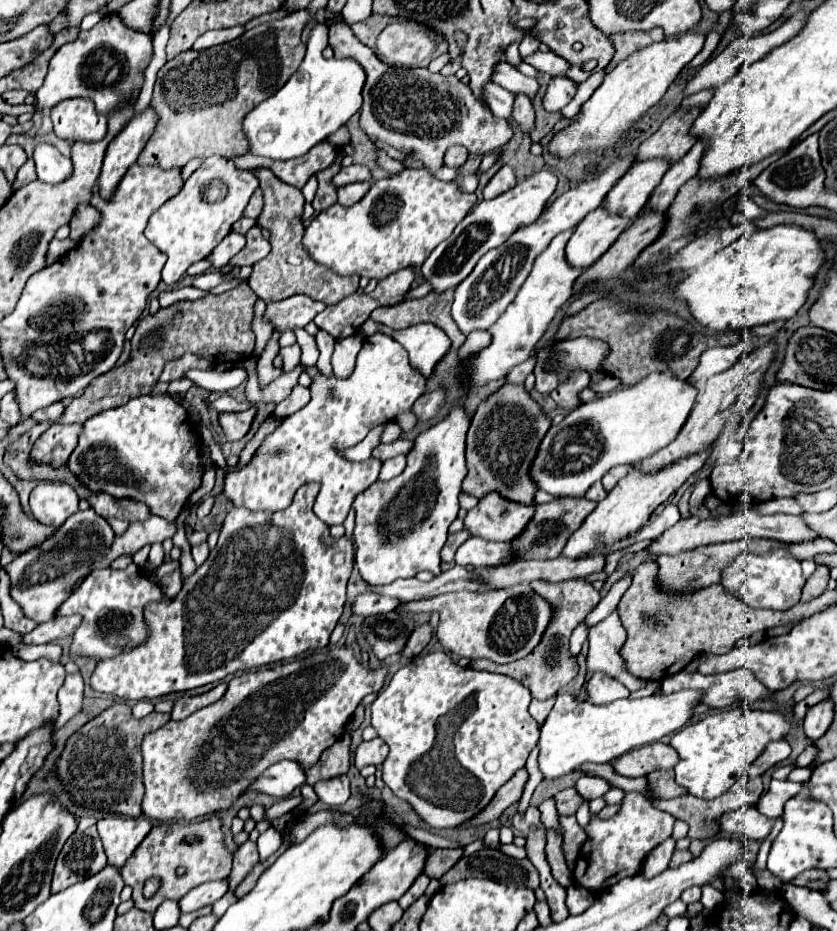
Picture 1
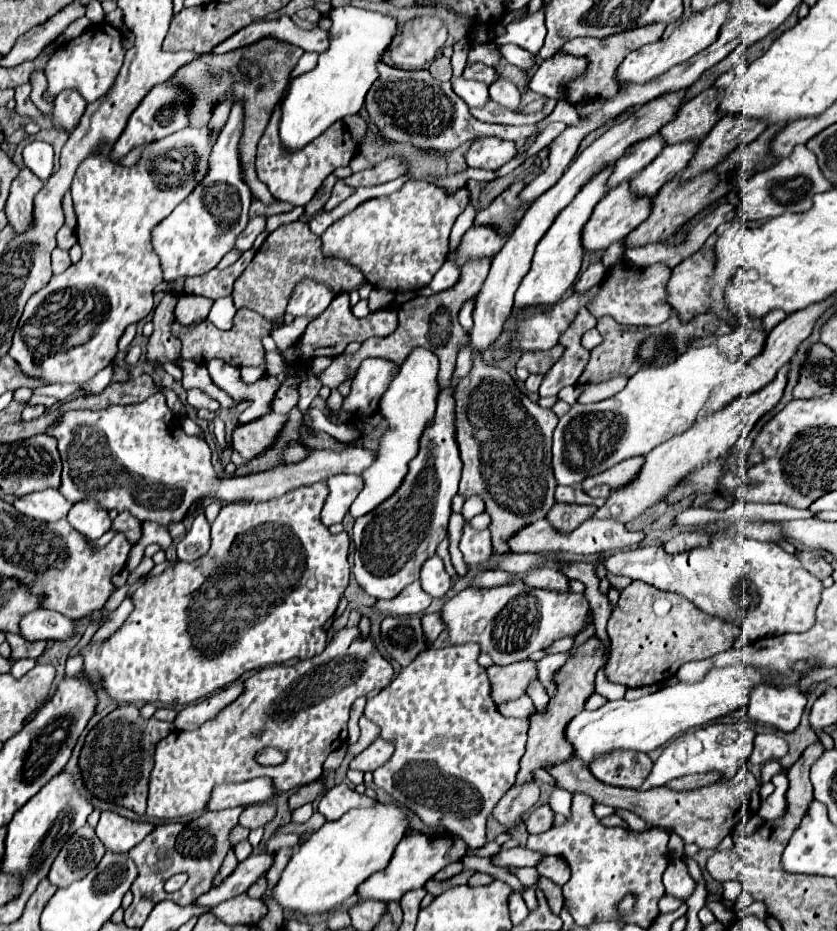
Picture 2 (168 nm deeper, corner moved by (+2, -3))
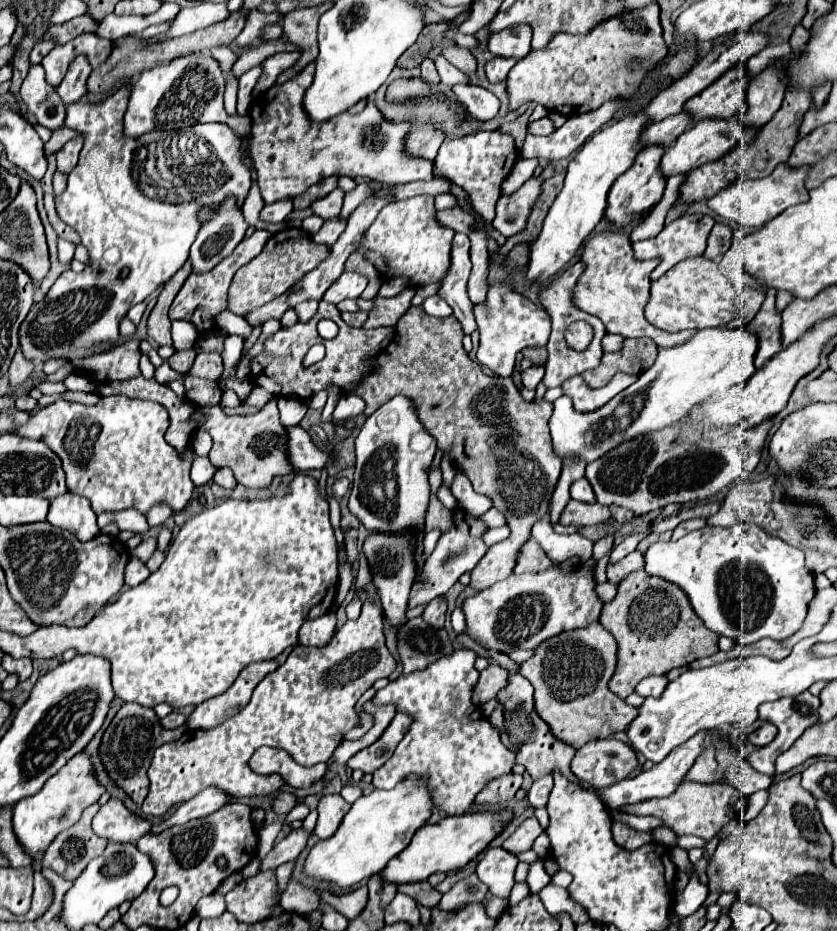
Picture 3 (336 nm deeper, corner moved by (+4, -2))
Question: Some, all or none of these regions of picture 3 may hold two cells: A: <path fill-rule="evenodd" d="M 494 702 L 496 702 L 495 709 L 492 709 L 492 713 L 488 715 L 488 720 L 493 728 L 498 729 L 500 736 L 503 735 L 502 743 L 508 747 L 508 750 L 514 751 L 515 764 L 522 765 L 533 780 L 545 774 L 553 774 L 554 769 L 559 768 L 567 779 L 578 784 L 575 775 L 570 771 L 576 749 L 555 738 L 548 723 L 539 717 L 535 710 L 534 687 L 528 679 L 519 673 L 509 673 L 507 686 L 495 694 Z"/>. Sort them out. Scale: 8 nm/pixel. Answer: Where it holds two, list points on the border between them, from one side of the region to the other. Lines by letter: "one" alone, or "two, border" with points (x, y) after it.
A: one

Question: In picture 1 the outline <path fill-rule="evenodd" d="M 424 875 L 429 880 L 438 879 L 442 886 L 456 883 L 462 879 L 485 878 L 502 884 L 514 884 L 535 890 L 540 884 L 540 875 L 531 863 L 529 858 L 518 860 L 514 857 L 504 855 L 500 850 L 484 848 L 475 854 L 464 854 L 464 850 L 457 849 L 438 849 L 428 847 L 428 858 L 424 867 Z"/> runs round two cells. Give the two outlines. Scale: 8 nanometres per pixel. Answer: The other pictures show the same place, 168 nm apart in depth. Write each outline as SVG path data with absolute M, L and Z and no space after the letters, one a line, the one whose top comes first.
M428 847L428 858L424 867L424 875L429 880L438 879L451 870L457 862L464 856L464 850L457 849L438 849Z
M487 847L472 855L464 854L438 881L445 886L468 878L485 878L532 890L540 884L540 875L529 858L518 860L504 855L500 850Z

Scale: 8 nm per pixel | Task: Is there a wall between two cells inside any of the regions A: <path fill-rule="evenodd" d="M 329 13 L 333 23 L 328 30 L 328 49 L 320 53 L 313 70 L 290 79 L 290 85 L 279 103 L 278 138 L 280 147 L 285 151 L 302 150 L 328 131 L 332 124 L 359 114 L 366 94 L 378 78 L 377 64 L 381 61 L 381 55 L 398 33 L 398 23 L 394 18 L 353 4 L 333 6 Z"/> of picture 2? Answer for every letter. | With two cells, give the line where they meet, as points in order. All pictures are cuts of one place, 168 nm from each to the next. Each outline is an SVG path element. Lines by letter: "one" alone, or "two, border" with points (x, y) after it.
A: one

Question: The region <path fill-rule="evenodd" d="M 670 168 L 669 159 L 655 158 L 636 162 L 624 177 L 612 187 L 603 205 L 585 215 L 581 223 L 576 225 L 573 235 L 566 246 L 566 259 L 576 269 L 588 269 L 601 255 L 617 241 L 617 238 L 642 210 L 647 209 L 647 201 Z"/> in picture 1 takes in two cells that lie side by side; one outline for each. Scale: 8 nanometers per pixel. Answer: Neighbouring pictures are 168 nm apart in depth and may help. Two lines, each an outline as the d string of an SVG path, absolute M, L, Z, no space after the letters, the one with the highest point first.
M655 158L636 162L624 177L612 187L611 192L607 194L603 205L611 214L619 214L620 217L626 217L629 220L634 220L642 210L647 209L647 201L652 195L652 192L659 184L667 170L670 168L669 159Z
M602 205L576 225L566 246L566 259L576 269L588 269L617 241L632 220L611 214Z

